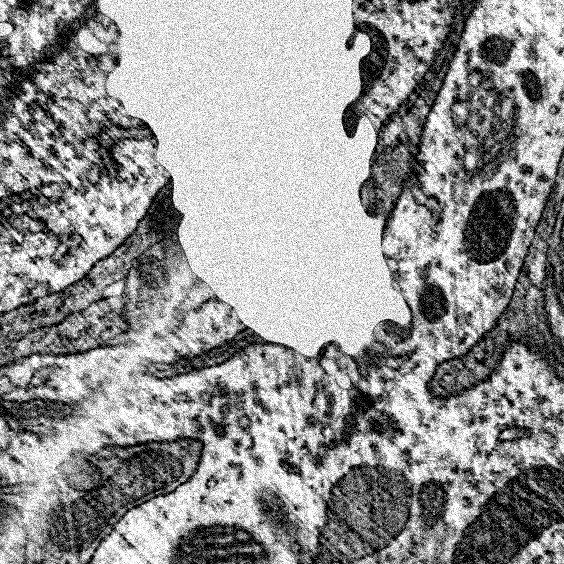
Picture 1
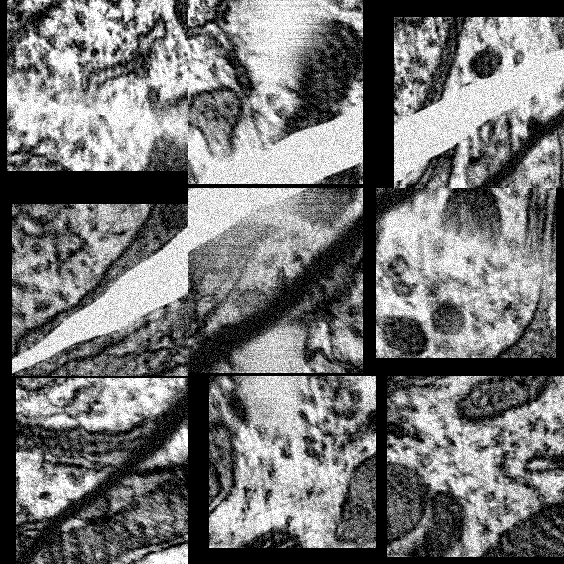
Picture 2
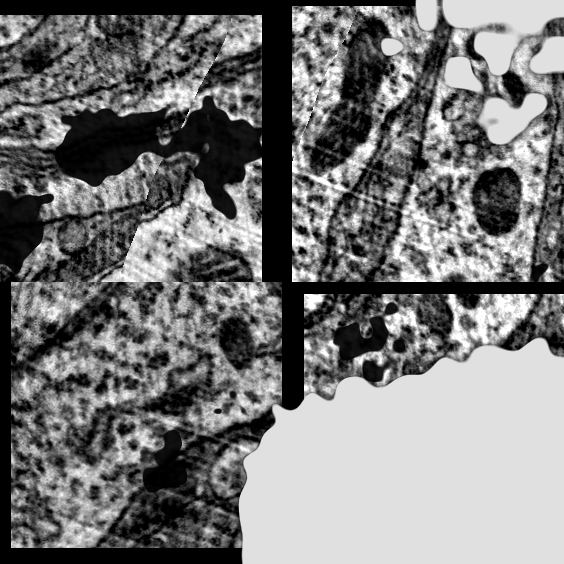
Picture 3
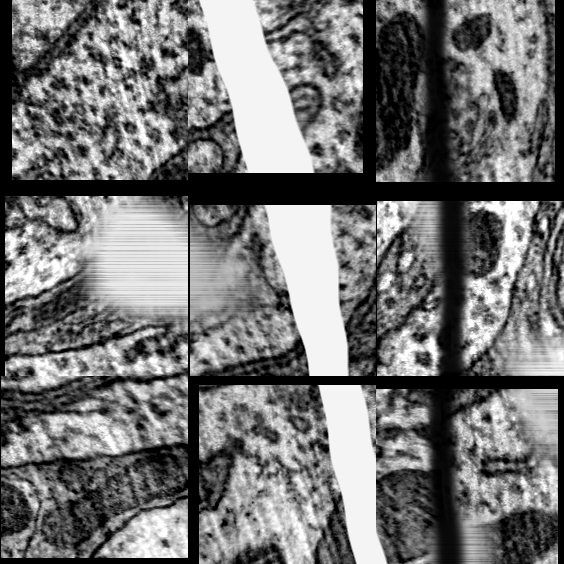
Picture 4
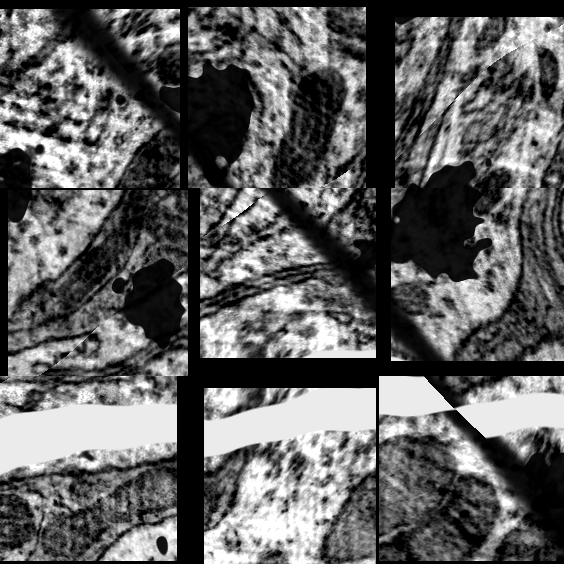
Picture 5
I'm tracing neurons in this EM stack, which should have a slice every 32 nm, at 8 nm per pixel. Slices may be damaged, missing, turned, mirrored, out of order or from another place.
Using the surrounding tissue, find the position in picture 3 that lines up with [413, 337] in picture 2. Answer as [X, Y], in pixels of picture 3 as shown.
[440, 311]

